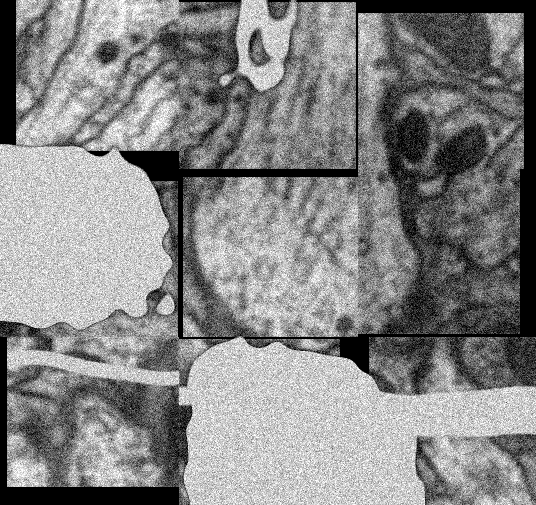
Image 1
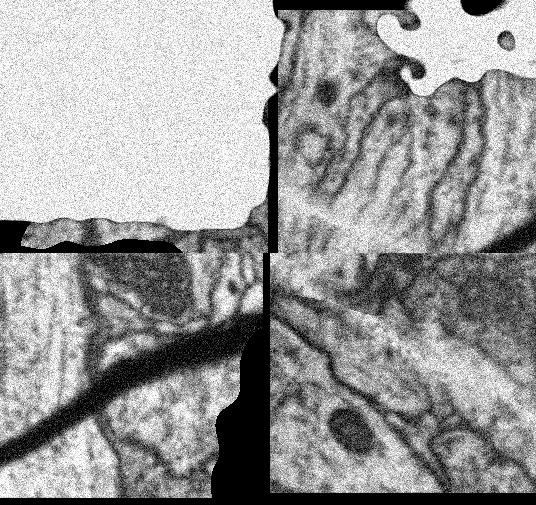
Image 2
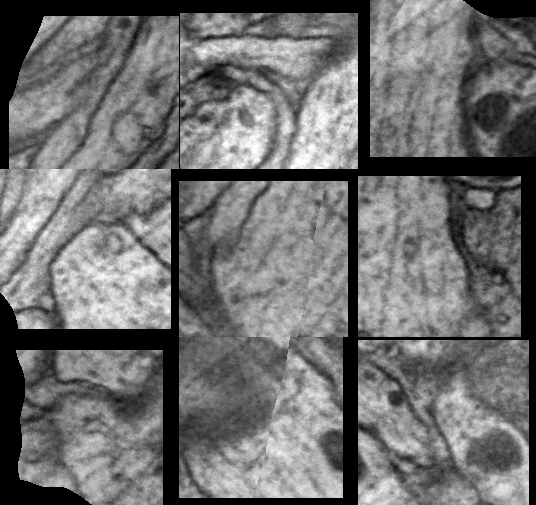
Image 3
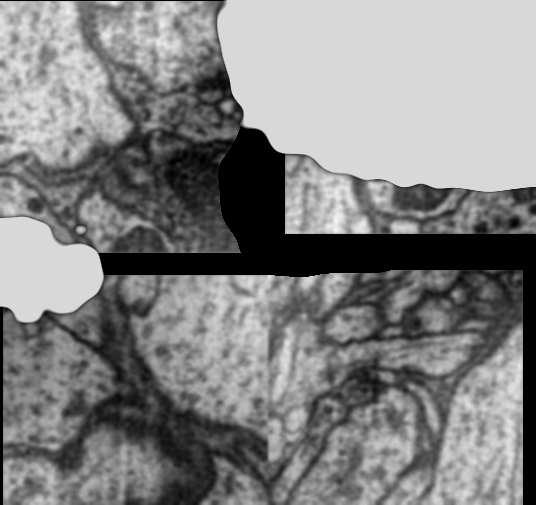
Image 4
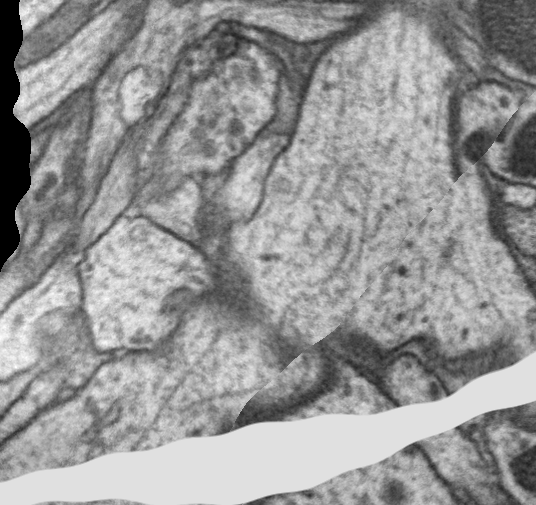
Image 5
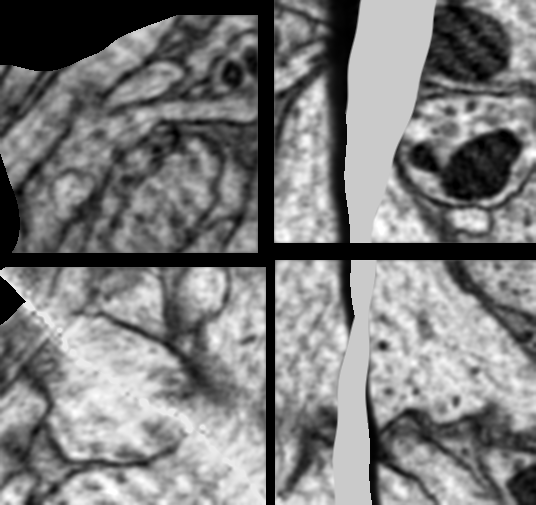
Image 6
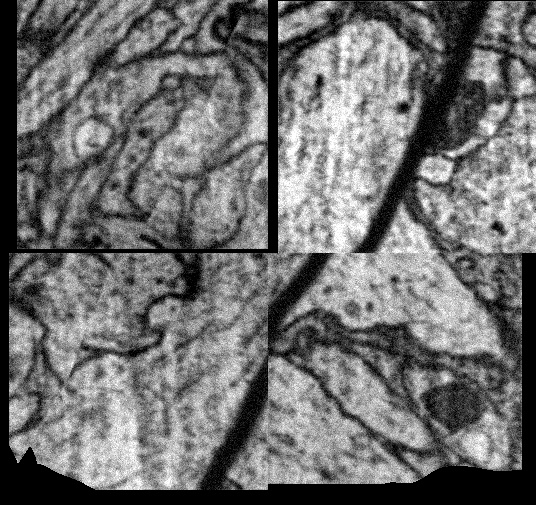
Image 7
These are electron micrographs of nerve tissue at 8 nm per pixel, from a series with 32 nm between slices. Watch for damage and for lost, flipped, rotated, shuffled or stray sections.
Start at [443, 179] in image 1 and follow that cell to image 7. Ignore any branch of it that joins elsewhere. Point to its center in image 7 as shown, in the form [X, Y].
[435, 168]

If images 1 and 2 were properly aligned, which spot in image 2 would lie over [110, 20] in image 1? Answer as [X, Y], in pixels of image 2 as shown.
[326, 55]

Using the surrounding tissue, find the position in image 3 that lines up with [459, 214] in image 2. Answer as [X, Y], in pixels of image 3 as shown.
[243, 216]

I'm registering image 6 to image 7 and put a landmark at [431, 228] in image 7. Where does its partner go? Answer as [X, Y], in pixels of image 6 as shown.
[481, 297]

